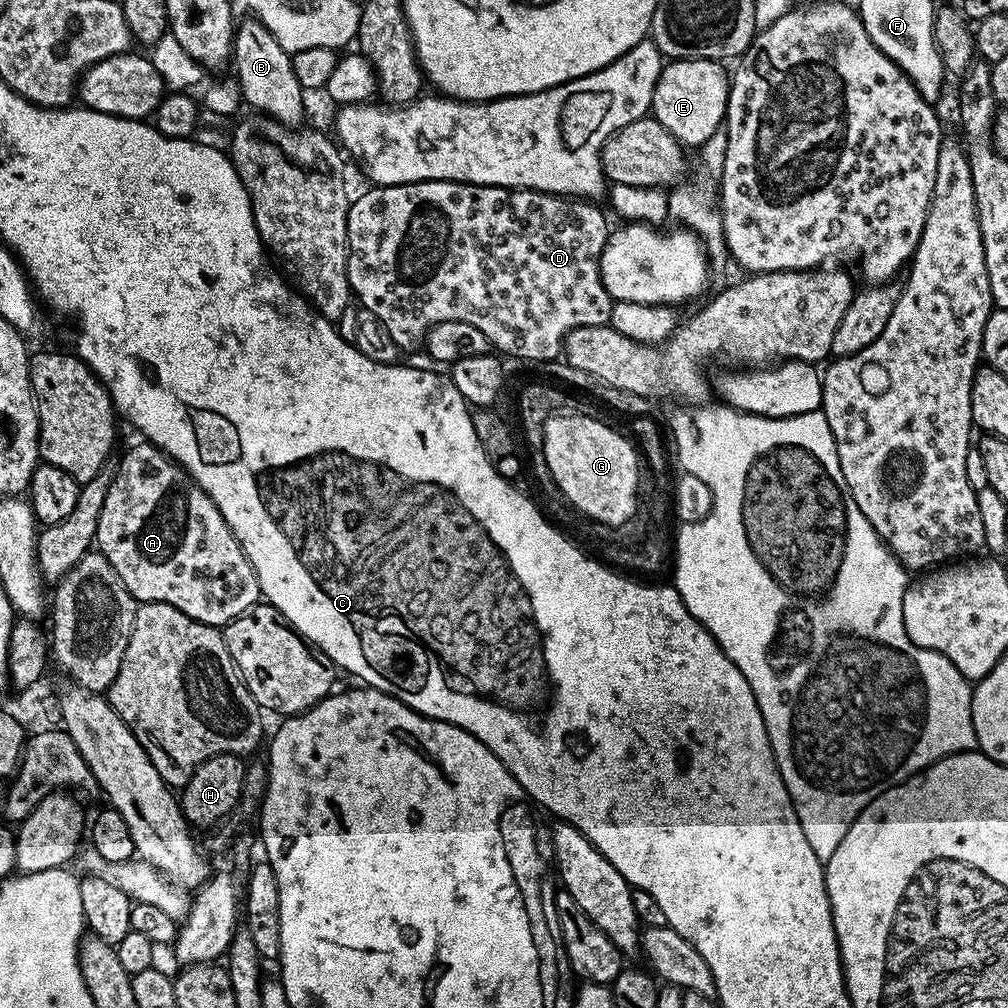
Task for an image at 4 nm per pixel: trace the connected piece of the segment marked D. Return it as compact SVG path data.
M423 180L413 184L372 186L369 189L369 192L362 193L357 200L355 197L348 206L348 281L352 287L353 297L358 301L359 307L370 310L370 314L374 314L378 318L378 322L382 322L382 326L386 326L386 330L392 335L394 342L398 342L401 353L408 354L408 352L414 351L415 348L423 349L428 338L428 332L434 326L438 326L440 322L470 322L470 326L478 326L478 330L482 330L482 334L486 334L489 345L505 357L508 355L517 356L520 360L552 360L555 356L559 357L563 353L564 337L570 334L570 330L578 330L578 326L605 326L611 321L614 301L611 294L606 290L606 286L602 286L602 274L600 273L600 259L602 258L602 250L608 241L610 223L608 224L603 210L599 208L601 206L599 203L583 198L556 196L553 192L531 192L529 188L495 188L494 186L482 186L481 184L460 184L456 180Z

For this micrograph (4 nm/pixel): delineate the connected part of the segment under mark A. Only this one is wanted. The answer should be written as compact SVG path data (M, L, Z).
M147 442L139 443L134 445L124 457L119 457L116 477L106 494L106 502L102 505L102 514L98 518L98 530L94 541L95 547L106 558L106 562L110 562L110 566L114 566L118 578L122 578L126 590L137 602L169 604L178 610L182 610L182 614L186 614L203 624L215 624L217 626L229 624L234 618L238 618L243 612L253 608L261 599L258 578L254 574L254 570L250 566L238 538L230 530L230 526L226 526L226 518L222 518L218 506L214 506L214 502L192 481L191 476L176 461L169 460L168 455L163 450L155 448L153 444Z

